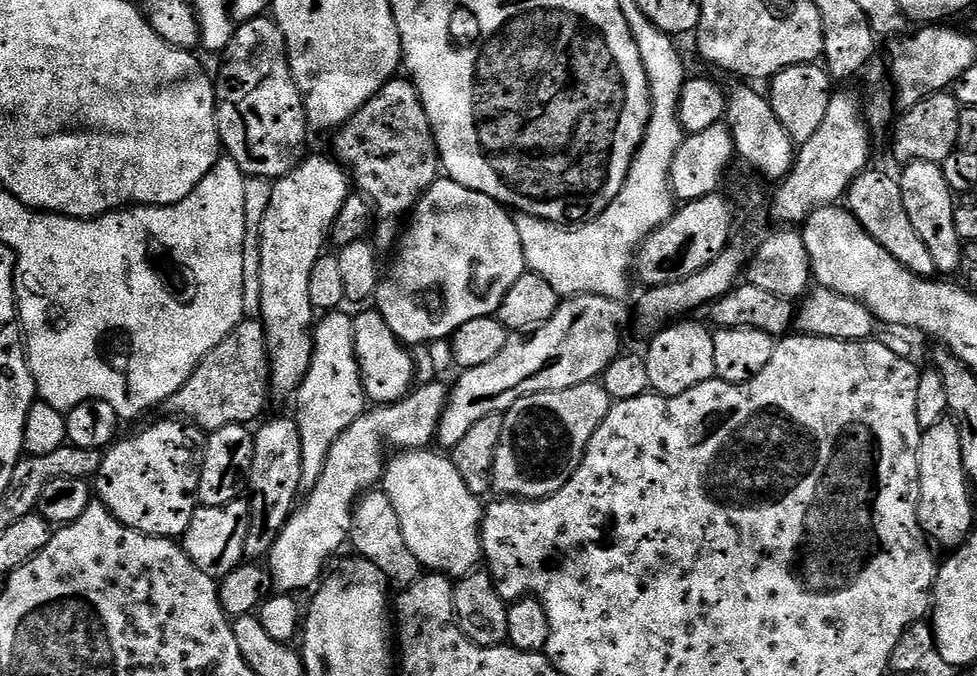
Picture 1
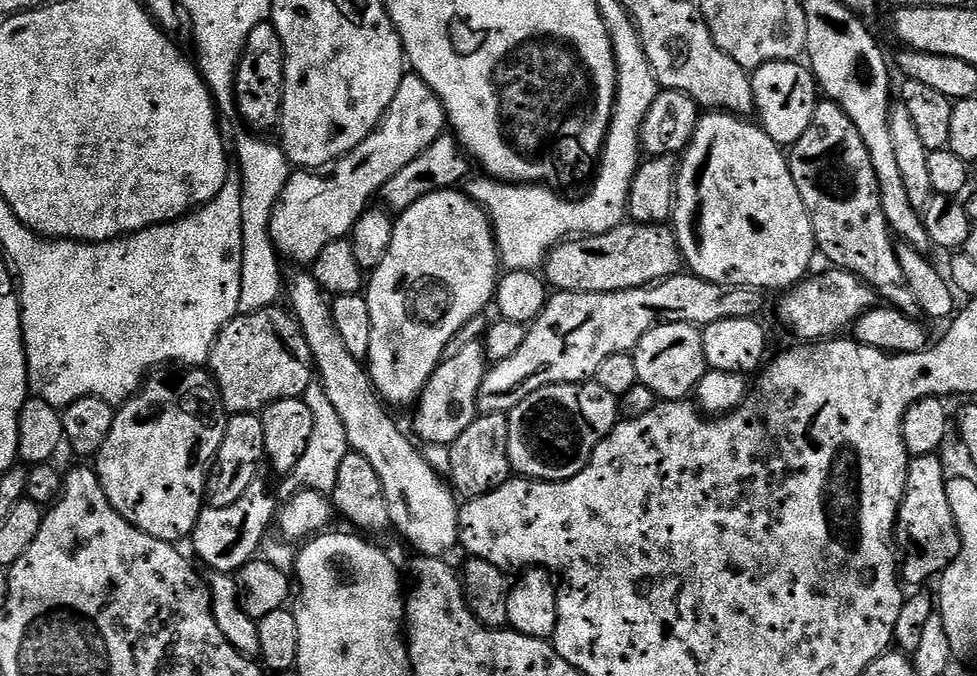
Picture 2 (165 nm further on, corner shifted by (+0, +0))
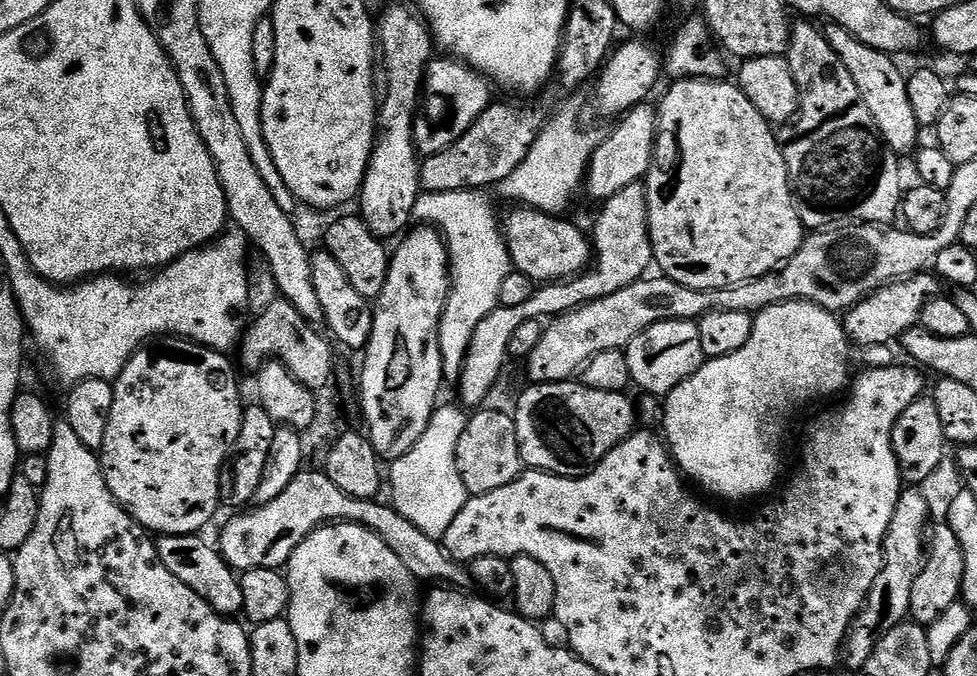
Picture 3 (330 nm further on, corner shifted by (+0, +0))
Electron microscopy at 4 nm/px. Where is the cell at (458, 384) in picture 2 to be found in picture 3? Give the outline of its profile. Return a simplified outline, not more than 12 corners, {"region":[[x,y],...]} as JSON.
{"region":[[643,183],[603,201],[594,259],[575,278],[498,306],[474,329],[458,381],[479,409],[522,322],[598,302],[649,275]]}

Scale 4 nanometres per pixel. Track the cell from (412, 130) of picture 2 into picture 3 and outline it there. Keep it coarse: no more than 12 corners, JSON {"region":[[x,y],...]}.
{"region":[[462,60],[424,71],[412,137],[421,157],[446,150],[493,103]]}

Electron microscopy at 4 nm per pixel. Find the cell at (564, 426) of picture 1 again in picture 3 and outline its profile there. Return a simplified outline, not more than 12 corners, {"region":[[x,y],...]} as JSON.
{"region":[[572,380],[516,400],[525,469],[587,476],[631,436],[623,392]]}

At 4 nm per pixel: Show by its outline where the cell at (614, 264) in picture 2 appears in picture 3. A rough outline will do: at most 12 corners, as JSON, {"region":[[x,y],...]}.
{"region":[[536,208],[502,216],[515,271],[543,286],[591,265],[589,237]]}

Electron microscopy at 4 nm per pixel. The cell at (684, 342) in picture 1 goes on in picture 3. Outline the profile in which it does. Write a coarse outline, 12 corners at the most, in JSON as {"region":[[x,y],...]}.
{"region":[[659,320],[627,346],[632,384],[667,397],[705,362],[695,320]]}

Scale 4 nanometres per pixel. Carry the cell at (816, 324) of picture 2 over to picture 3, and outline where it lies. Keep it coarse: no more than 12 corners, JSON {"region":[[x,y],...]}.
{"region":[[893,280],[843,313],[849,341],[891,345],[917,327],[942,284]]}

